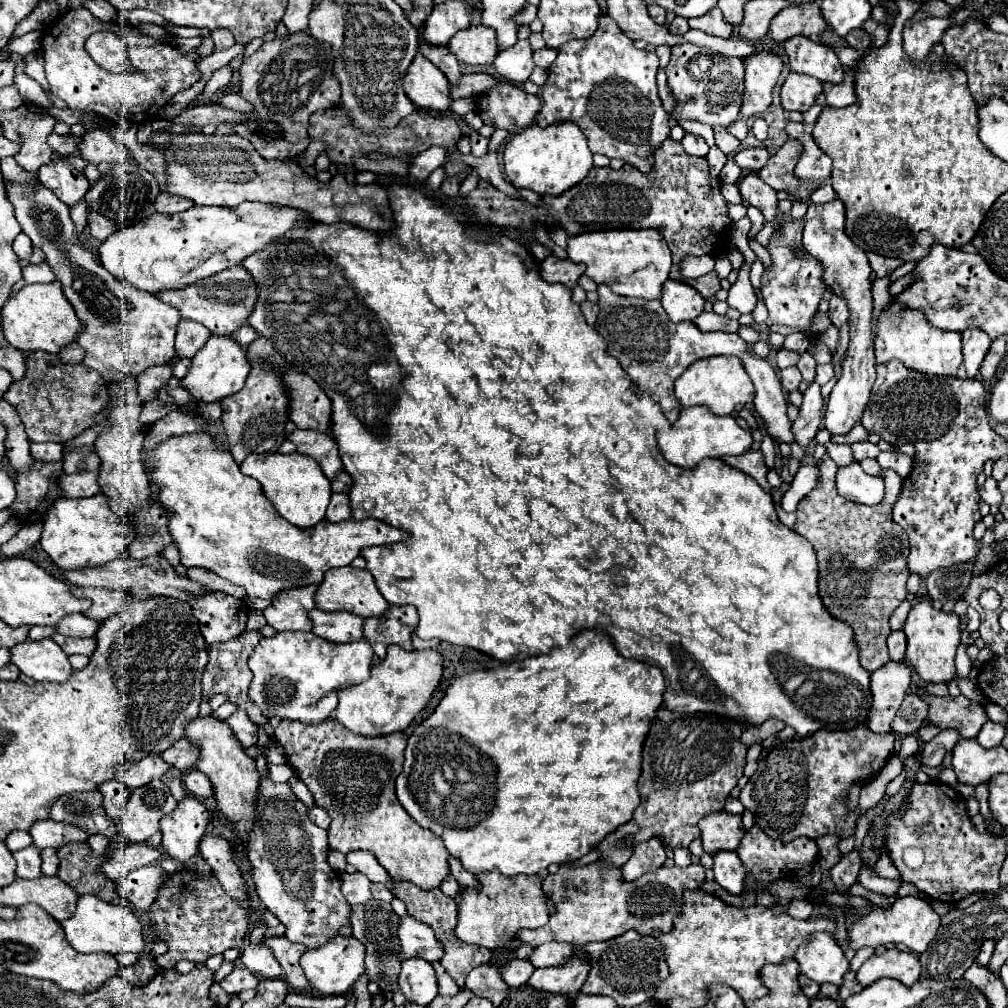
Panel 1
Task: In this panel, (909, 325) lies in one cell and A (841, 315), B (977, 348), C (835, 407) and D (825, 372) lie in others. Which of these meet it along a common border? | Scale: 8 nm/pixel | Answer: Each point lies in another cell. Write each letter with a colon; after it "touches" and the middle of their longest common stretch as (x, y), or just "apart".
A: apart
B: touches (961, 348)
C: touches (874, 353)
D: apart

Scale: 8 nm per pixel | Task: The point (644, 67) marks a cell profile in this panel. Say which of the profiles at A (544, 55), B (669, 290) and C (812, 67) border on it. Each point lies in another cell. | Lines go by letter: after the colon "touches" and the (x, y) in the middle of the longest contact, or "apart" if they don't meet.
A: touches (554, 60)
B: apart
C: apart

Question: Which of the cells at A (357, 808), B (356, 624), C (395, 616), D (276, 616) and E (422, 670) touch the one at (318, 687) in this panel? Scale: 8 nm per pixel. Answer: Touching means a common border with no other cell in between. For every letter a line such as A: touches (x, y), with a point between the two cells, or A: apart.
A: touches (305, 723)
B: touches (333, 641)
C: touches (371, 648)
D: touches (295, 630)
E: touches (360, 682)

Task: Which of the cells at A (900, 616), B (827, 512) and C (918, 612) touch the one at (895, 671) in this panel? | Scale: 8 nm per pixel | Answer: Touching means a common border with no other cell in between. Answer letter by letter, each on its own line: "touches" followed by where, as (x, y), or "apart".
A: apart
B: touches (881, 666)
C: touches (910, 665)

